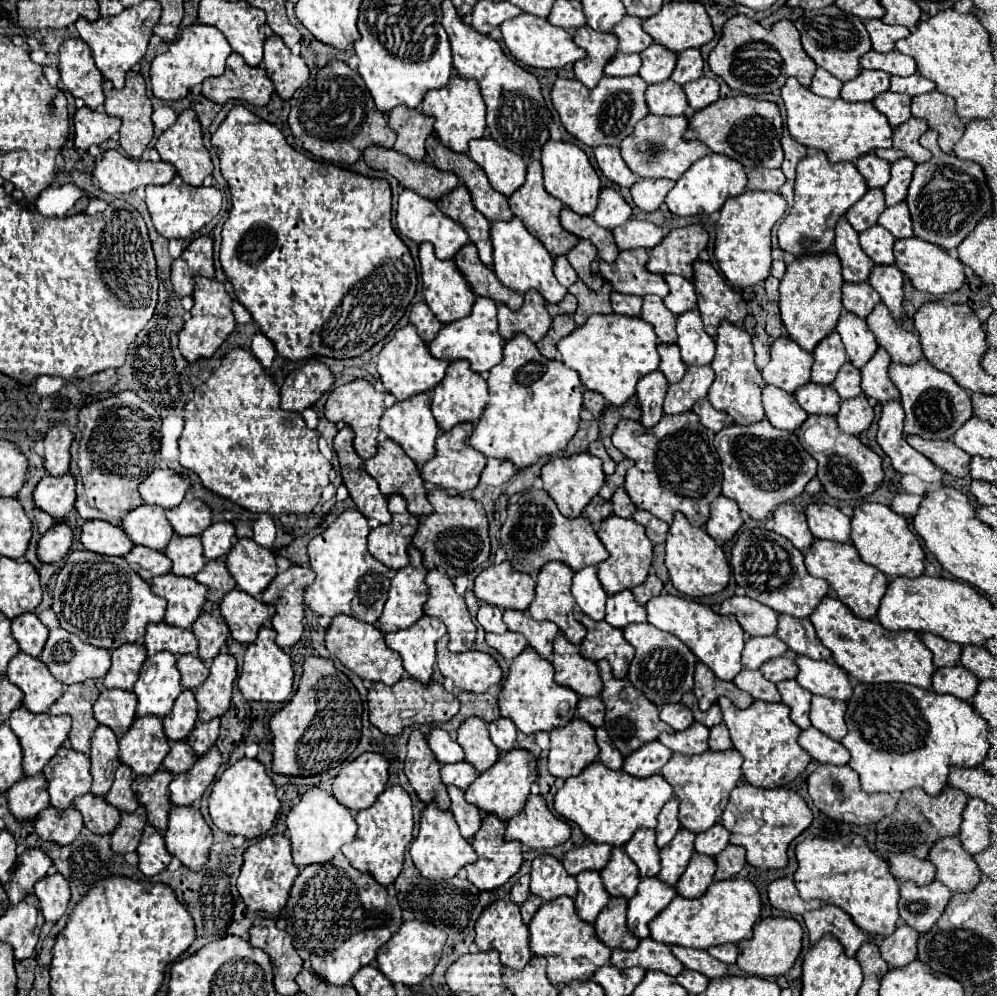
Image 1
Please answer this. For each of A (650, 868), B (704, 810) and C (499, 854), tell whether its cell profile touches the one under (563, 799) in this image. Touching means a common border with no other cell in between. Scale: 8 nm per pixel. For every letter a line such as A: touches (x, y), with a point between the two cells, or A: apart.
A: touches (635, 832)
B: touches (668, 782)
C: apart

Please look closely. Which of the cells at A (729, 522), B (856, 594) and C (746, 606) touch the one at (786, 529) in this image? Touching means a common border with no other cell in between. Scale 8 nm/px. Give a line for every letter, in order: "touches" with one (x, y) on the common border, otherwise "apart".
A: apart
B: touches (810, 546)
C: apart

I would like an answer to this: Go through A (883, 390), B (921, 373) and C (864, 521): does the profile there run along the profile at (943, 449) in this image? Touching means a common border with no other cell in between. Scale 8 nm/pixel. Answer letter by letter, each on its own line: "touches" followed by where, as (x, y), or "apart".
A: apart
B: touches (928, 439)
C: apart

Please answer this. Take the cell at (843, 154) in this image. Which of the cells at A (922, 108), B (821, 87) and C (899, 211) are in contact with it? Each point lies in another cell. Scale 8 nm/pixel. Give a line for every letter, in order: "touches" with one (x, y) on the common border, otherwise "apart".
A: apart
B: touches (822, 96)
C: apart

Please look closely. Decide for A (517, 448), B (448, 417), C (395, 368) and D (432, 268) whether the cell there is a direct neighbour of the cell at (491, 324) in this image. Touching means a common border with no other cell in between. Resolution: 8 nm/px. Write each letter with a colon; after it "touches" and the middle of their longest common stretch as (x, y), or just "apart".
A: touches (499, 361)
B: touches (468, 365)
C: touches (435, 357)
D: touches (464, 316)

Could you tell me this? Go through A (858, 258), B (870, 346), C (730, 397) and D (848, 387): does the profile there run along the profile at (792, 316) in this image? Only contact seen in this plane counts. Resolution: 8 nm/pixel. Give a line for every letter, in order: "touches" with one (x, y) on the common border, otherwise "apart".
A: touches (840, 265)
B: touches (838, 320)
C: apart
D: apart

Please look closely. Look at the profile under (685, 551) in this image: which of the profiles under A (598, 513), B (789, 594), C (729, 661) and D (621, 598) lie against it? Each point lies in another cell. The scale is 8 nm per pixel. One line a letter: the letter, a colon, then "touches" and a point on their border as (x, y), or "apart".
A: apart
B: touches (730, 567)
C: touches (690, 597)
D: apart

